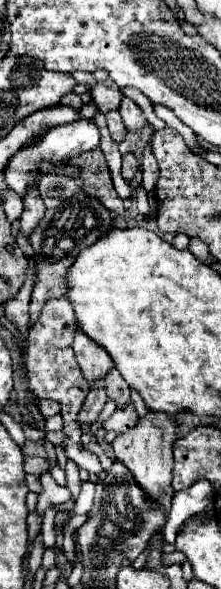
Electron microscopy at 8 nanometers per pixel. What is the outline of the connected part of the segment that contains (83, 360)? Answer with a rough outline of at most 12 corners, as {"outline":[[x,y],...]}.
{"outline":[[78,327],[74,353],[90,383],[114,367],[108,351]]}

